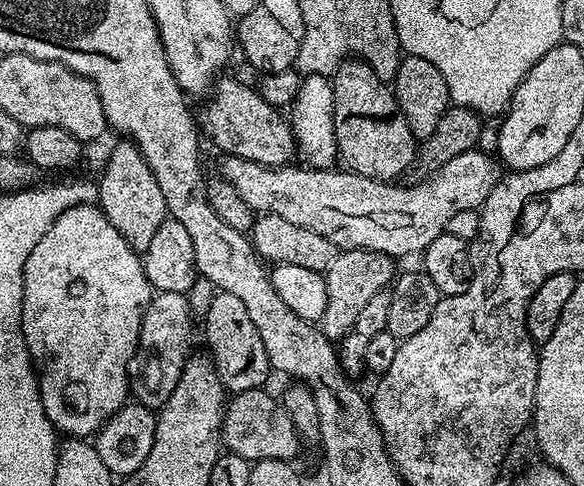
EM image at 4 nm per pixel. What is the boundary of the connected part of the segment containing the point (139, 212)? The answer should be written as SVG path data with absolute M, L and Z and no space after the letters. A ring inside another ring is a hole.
M123 141L112 147L108 155L108 164L104 172L98 176L100 184L99 208L105 217L122 233L122 241L130 245L138 253L150 249L154 241L154 233L158 233L158 225L162 225L169 218L166 209L166 197L162 197L162 188L158 181L154 181L154 173L150 165L142 157L142 153L136 148L135 143Z

